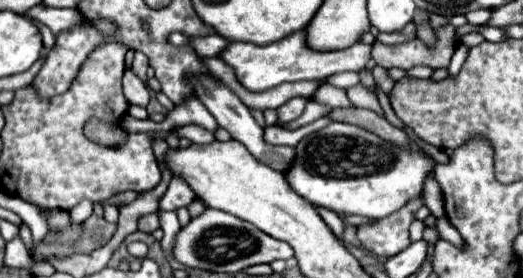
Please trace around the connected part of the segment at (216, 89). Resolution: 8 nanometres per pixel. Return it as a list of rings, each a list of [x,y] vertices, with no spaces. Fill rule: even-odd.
[[[199,76],[197,80],[193,80],[193,88],[195,88],[199,100],[203,102],[203,106],[215,116],[217,124],[219,124],[221,128],[225,128],[225,130],[231,134],[233,140],[237,140],[237,142],[241,142],[243,146],[247,146],[247,150],[249,150],[259,162],[269,164],[271,168],[275,168],[275,170],[281,172],[281,174],[287,172],[287,168],[291,168],[291,160],[295,160],[295,148],[291,148],[291,146],[279,146],[279,148],[275,148],[275,146],[267,144],[267,142],[263,140],[263,128],[257,126],[257,122],[253,120],[253,116],[251,116],[251,112],[249,112],[249,108],[247,108],[247,106],[239,100],[239,96],[233,94],[225,84],[219,84],[217,80],[213,80],[213,78],[209,78],[209,76]],[[271,156],[277,156],[279,162],[271,162]]]

